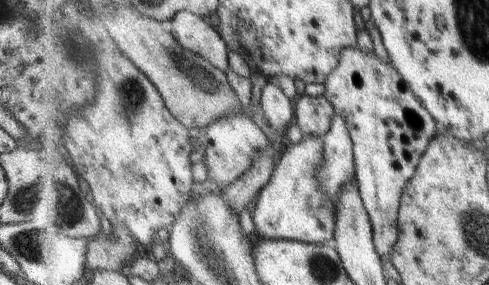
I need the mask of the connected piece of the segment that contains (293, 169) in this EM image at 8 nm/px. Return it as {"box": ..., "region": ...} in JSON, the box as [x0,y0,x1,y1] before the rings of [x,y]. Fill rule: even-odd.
{"box":[253,136,336,244],"region":[[[303,136],[296,144],[289,144],[269,184],[258,196],[253,211],[254,224],[261,238],[289,239],[323,244],[336,236],[336,204],[324,189],[320,169],[324,165],[324,137]]]}

